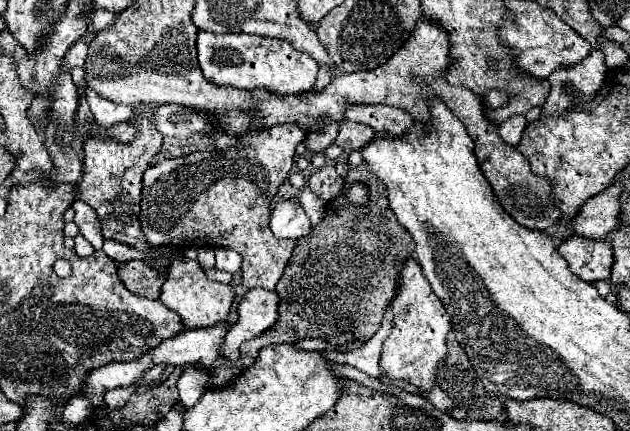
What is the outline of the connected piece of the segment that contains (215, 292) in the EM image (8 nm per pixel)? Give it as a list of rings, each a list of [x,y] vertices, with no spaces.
[[[182,257],[182,259],[172,261],[168,275],[166,275],[166,283],[162,285],[160,301],[168,309],[176,311],[184,319],[184,325],[188,329],[198,329],[198,327],[210,327],[220,321],[226,321],[228,311],[234,301],[234,291],[230,285],[208,279],[196,259],[192,261],[188,257]]]

